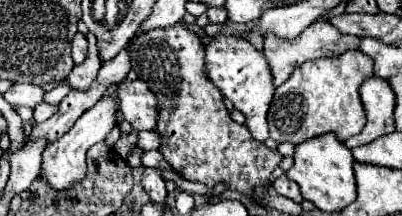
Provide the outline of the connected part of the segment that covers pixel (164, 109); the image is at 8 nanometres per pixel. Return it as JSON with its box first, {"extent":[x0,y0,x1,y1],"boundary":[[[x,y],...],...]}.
{"extent":[131,23,283,197],"boundary":[[[175,23],[167,29],[155,29],[137,37],[131,45],[133,69],[151,85],[159,97],[159,151],[169,165],[187,181],[199,181],[209,187],[225,181],[229,189],[251,197],[251,189],[267,185],[273,169],[283,155],[271,151],[265,143],[255,141],[245,125],[235,123],[225,105],[223,95],[203,77],[203,45],[199,37]]]}

